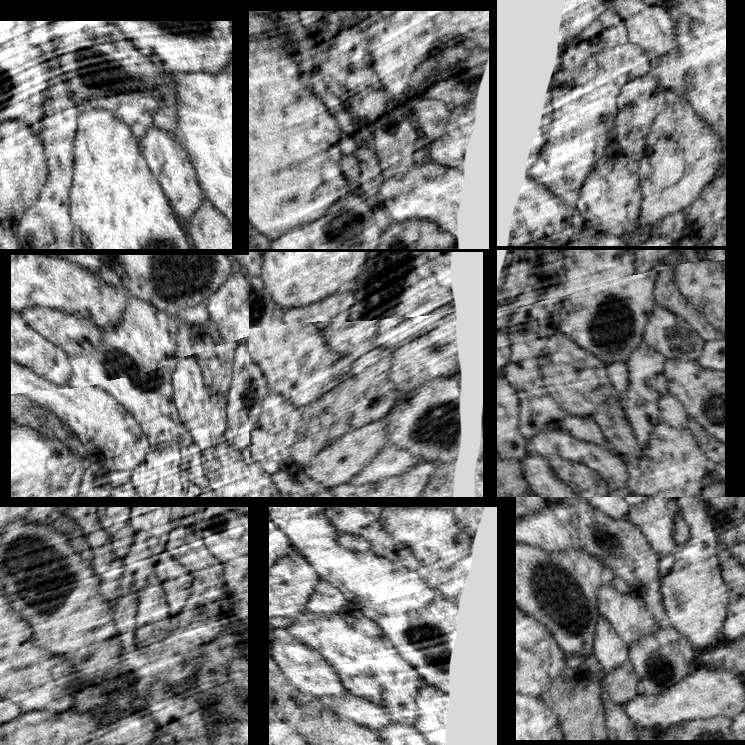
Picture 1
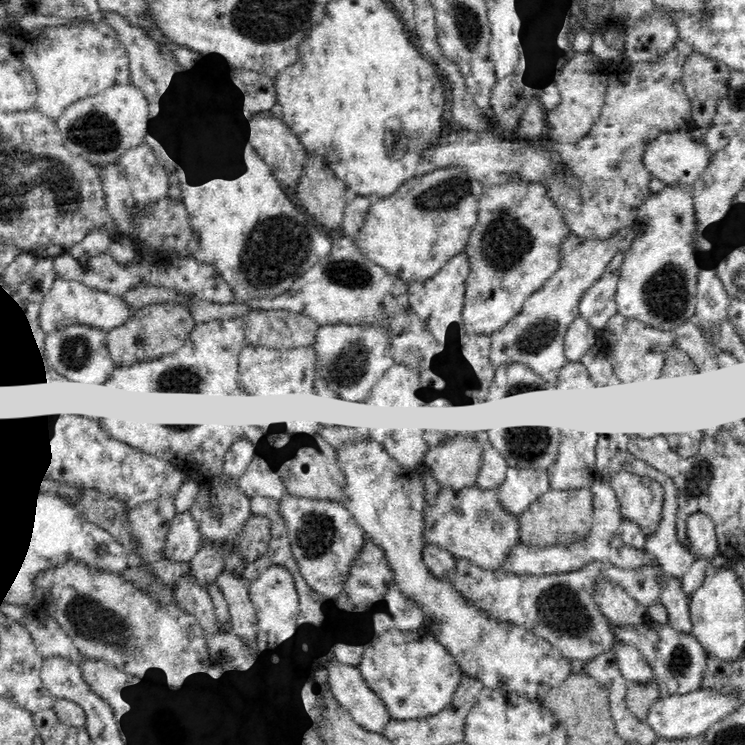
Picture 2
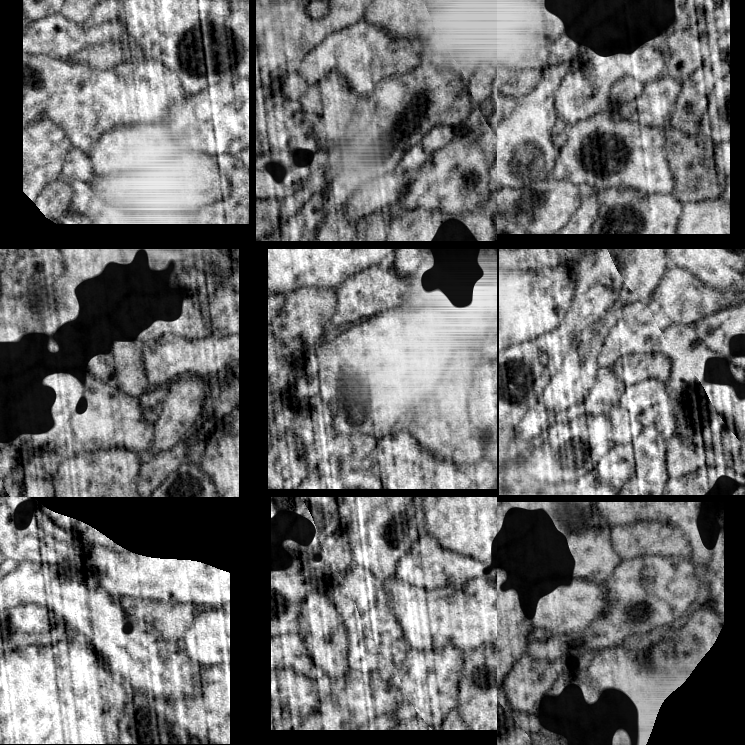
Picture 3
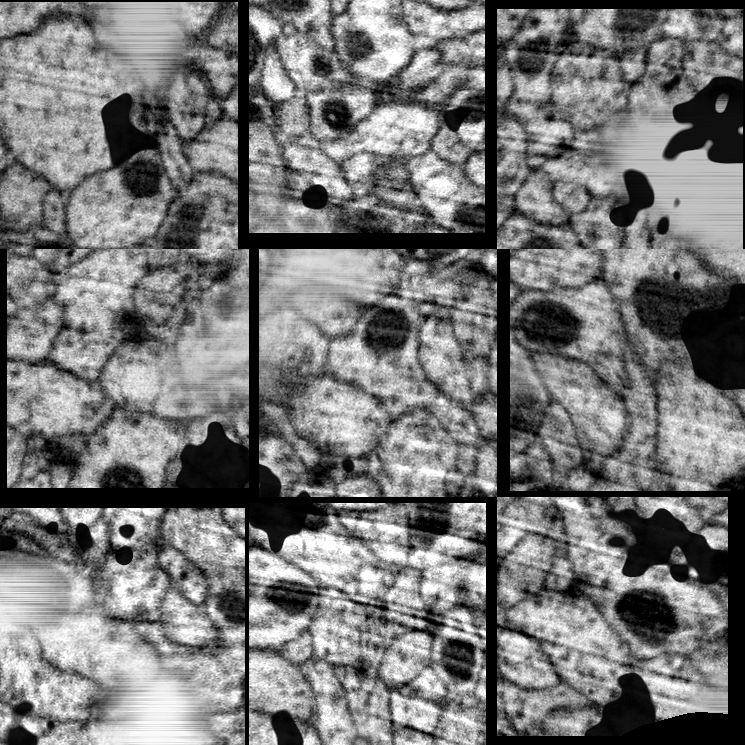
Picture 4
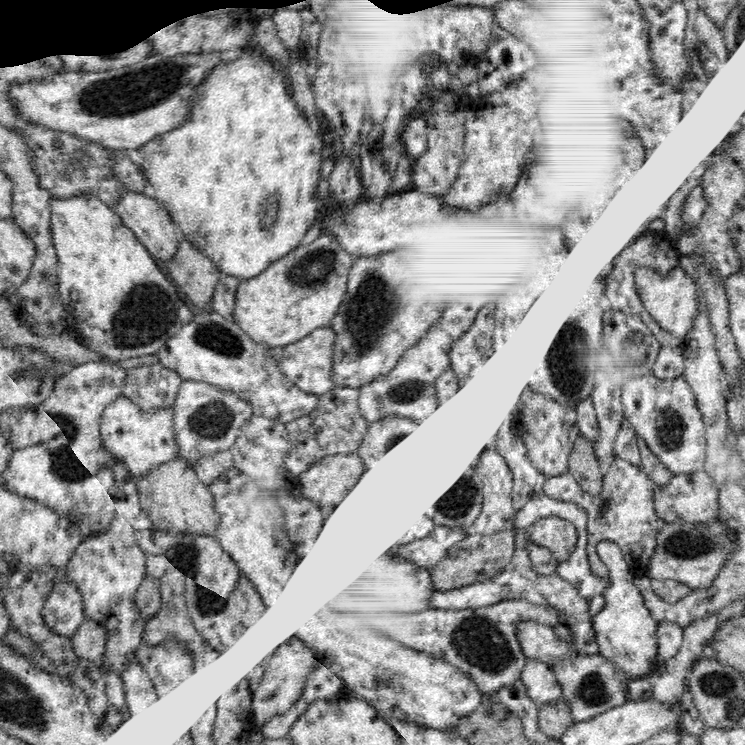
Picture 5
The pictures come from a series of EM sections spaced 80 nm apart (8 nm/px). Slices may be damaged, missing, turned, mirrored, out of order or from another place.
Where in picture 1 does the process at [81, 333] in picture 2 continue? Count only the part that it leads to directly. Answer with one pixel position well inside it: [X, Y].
[15, 337]

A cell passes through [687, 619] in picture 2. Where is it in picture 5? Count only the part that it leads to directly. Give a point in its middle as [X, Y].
[518, 580]

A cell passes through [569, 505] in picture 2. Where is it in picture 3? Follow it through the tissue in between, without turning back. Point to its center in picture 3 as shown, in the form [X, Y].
[690, 158]

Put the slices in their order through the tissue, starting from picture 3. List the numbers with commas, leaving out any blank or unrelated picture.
3, 4, 1, 5, 2

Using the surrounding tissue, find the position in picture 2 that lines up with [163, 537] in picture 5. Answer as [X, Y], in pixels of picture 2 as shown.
[298, 510]

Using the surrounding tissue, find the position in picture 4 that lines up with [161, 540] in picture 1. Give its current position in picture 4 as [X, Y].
[161, 524]

